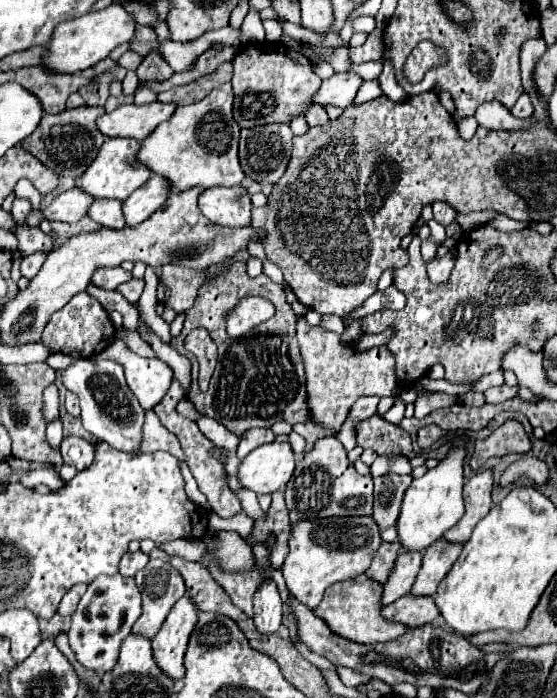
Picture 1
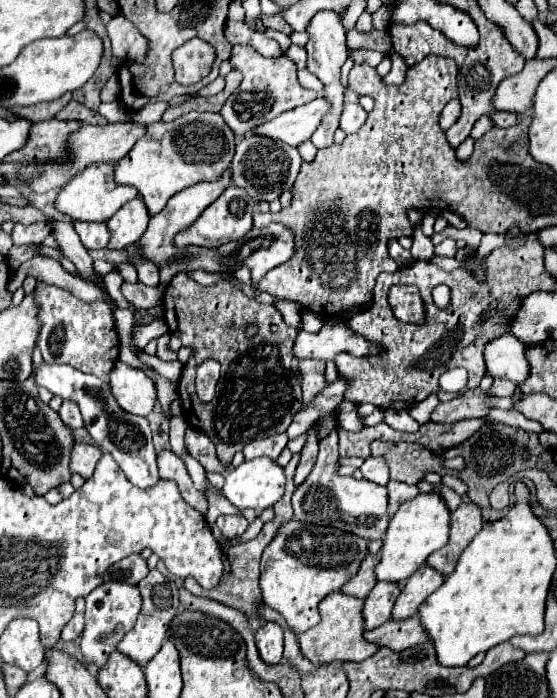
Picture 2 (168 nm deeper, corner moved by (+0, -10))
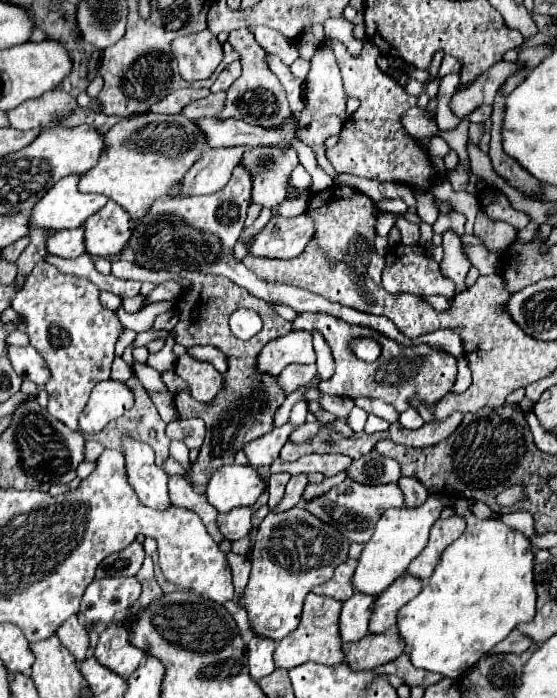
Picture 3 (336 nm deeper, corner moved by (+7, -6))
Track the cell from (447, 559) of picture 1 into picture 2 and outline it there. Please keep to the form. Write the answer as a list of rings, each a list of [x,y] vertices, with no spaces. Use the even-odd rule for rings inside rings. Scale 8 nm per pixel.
[[[423,564],[423,568],[419,568],[419,572],[415,572],[411,578],[407,578],[407,584],[403,586],[403,590],[395,602],[393,618],[403,620],[403,618],[415,616],[419,606],[427,600],[429,594],[433,594],[443,584],[443,580],[445,580],[445,576],[441,572],[437,572],[429,564]]]

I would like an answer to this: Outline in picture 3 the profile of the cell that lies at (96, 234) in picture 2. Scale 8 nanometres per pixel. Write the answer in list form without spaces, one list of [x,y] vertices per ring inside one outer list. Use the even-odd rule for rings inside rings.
[[[74,228],[74,230],[64,230],[64,232],[54,232],[46,238],[46,250],[52,256],[60,258],[78,258],[84,254],[84,228]]]

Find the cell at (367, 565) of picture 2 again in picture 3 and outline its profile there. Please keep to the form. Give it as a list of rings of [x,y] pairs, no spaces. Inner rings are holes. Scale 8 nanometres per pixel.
[[[346,560],[344,564],[340,564],[336,570],[334,570],[334,576],[312,588],[314,594],[322,594],[322,596],[330,596],[334,600],[340,600],[340,602],[346,602],[354,592],[352,592],[352,586],[350,586],[350,578],[352,578],[352,572],[356,568],[356,560]]]

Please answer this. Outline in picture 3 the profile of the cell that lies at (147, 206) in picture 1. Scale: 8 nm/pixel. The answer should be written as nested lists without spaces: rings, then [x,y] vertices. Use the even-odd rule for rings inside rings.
[[[106,202],[106,206],[102,210],[92,214],[84,222],[84,246],[86,246],[86,252],[92,254],[92,256],[104,256],[104,258],[120,254],[120,250],[128,244],[128,236],[132,236],[132,228],[134,228],[134,222],[122,208],[118,204]]]

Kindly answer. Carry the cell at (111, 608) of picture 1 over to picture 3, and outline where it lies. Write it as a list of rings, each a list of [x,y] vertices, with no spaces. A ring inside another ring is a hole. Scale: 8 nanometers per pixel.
[[[104,578],[104,580],[94,580],[82,598],[80,604],[80,616],[84,618],[86,628],[92,626],[92,622],[96,624],[104,624],[108,626],[110,622],[114,622],[114,618],[120,618],[128,612],[128,608],[140,598],[140,582],[136,578]]]

